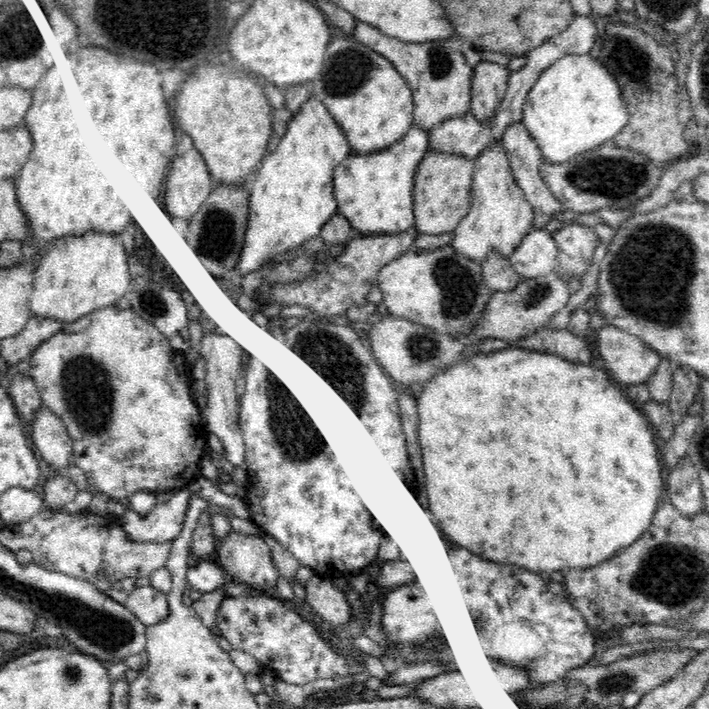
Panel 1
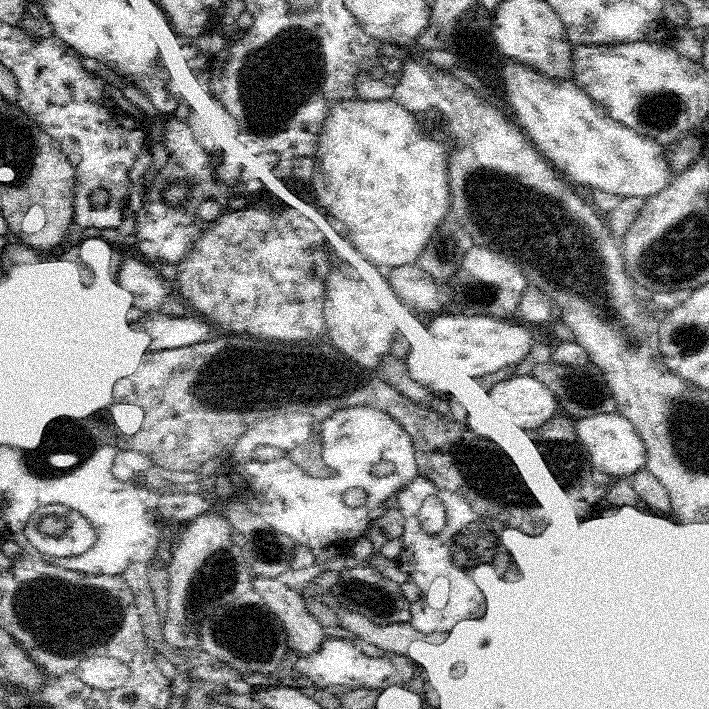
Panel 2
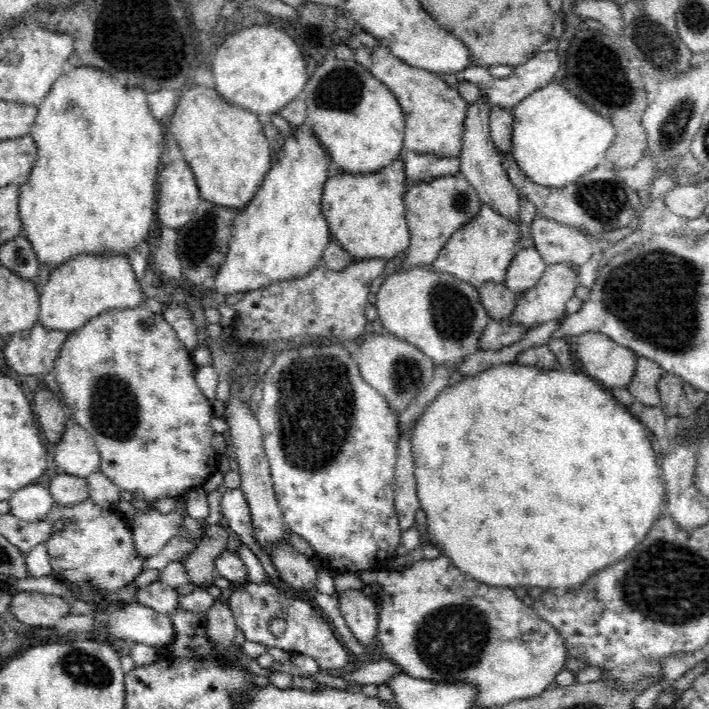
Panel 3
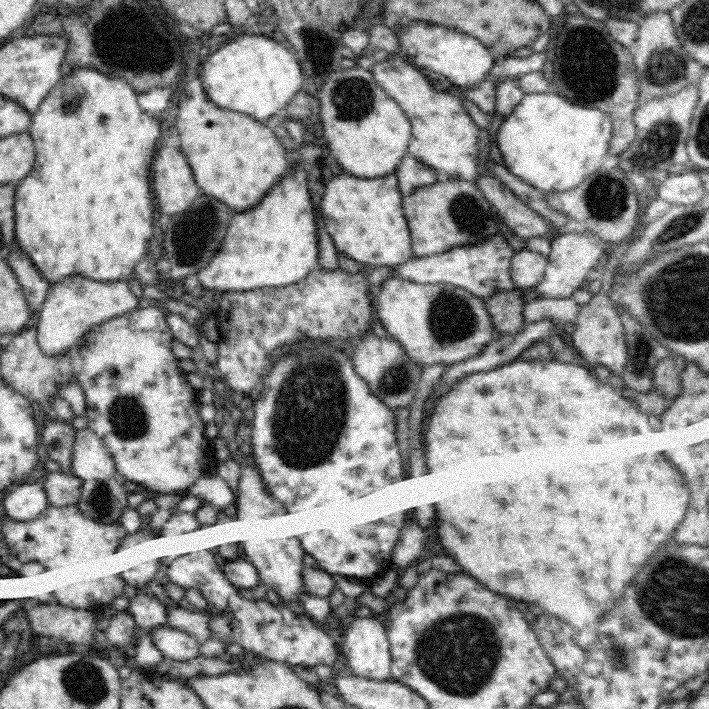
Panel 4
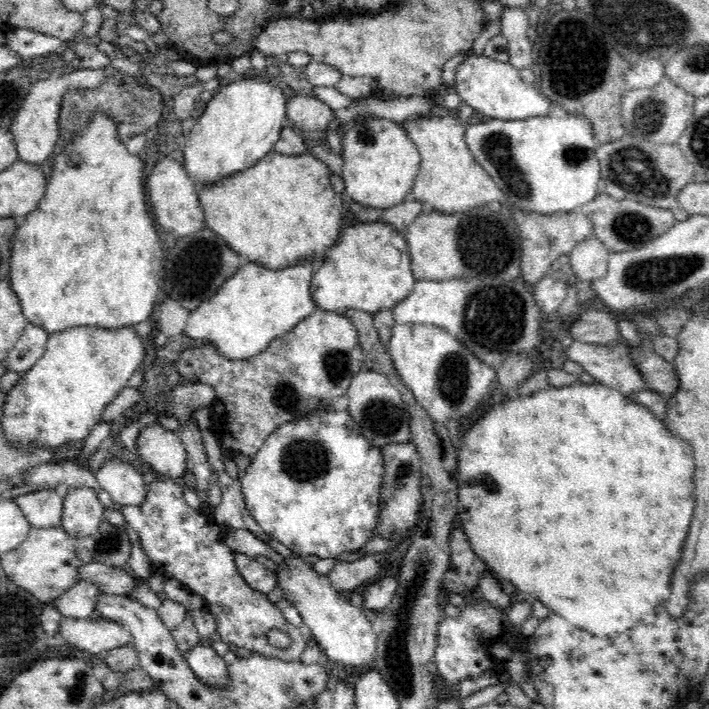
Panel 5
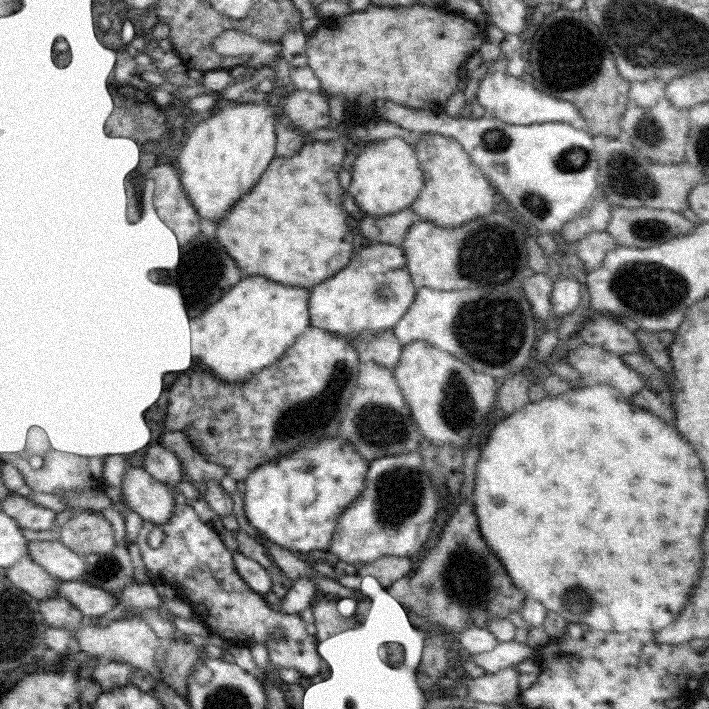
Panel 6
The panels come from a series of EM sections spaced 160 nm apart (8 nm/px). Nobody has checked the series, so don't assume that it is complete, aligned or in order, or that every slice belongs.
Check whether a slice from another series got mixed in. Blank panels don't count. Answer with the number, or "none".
2

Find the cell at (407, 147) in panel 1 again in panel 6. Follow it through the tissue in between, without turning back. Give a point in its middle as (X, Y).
(364, 298)

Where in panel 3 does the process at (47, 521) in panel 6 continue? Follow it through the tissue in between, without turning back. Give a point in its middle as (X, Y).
(70, 491)

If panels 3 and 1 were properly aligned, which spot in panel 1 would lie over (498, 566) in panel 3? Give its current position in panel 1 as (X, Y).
(510, 557)

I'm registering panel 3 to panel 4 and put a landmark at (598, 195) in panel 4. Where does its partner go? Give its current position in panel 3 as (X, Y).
(600, 206)

